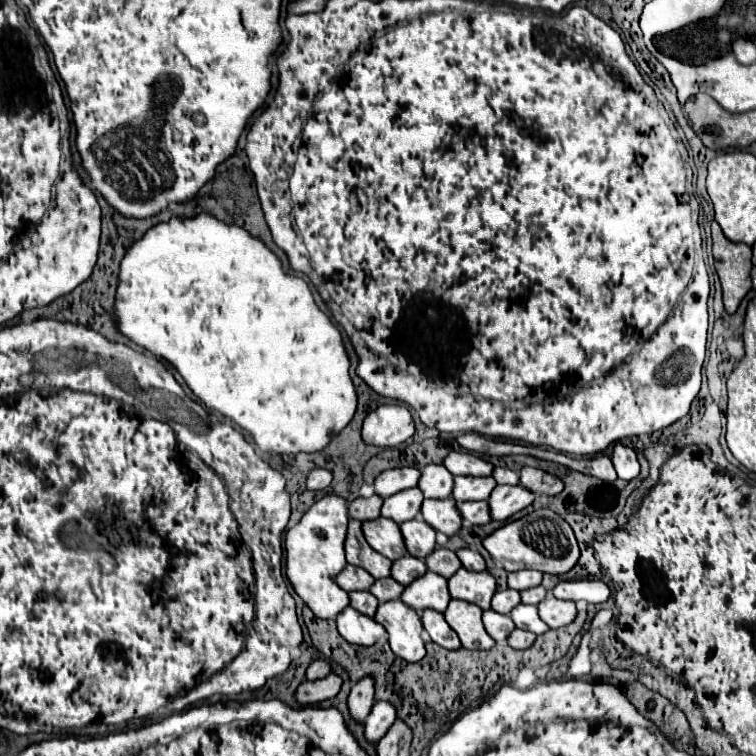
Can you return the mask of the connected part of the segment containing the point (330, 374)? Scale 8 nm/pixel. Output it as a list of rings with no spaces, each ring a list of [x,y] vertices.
[[[201,213],[185,221],[171,219],[169,223],[159,223],[157,227],[149,229],[139,241],[131,245],[131,249],[121,261],[115,317],[119,323],[119,331],[123,335],[127,335],[137,345],[149,349],[153,355],[169,361],[181,373],[181,377],[191,387],[191,391],[207,405],[207,409],[217,409],[221,415],[229,417],[239,427],[249,431],[255,443],[263,451],[273,451],[273,453],[321,451],[331,441],[331,437],[337,435],[355,415],[357,395],[355,395],[353,381],[349,377],[349,357],[345,353],[341,333],[329,321],[329,317],[315,305],[309,285],[301,277],[285,273],[281,267],[281,261],[259,239],[253,239],[245,229],[235,227],[235,225],[225,225],[207,213]]]

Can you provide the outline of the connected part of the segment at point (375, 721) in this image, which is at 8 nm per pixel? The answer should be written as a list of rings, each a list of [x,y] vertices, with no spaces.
[[[375,701],[367,721],[365,721],[365,737],[369,741],[379,741],[385,731],[393,725],[397,719],[397,709],[389,701]]]

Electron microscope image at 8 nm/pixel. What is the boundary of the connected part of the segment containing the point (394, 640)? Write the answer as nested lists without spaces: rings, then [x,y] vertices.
[[[401,599],[379,603],[375,621],[379,621],[389,635],[393,653],[405,661],[421,661],[425,645],[421,639],[421,617],[415,609],[405,605]]]

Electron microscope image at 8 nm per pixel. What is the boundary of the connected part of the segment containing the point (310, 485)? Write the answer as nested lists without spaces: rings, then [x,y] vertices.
[[[315,467],[315,469],[311,469],[311,473],[307,475],[307,489],[313,489],[313,491],[325,489],[325,487],[331,483],[331,479],[333,479],[331,471],[321,469],[321,467]]]

